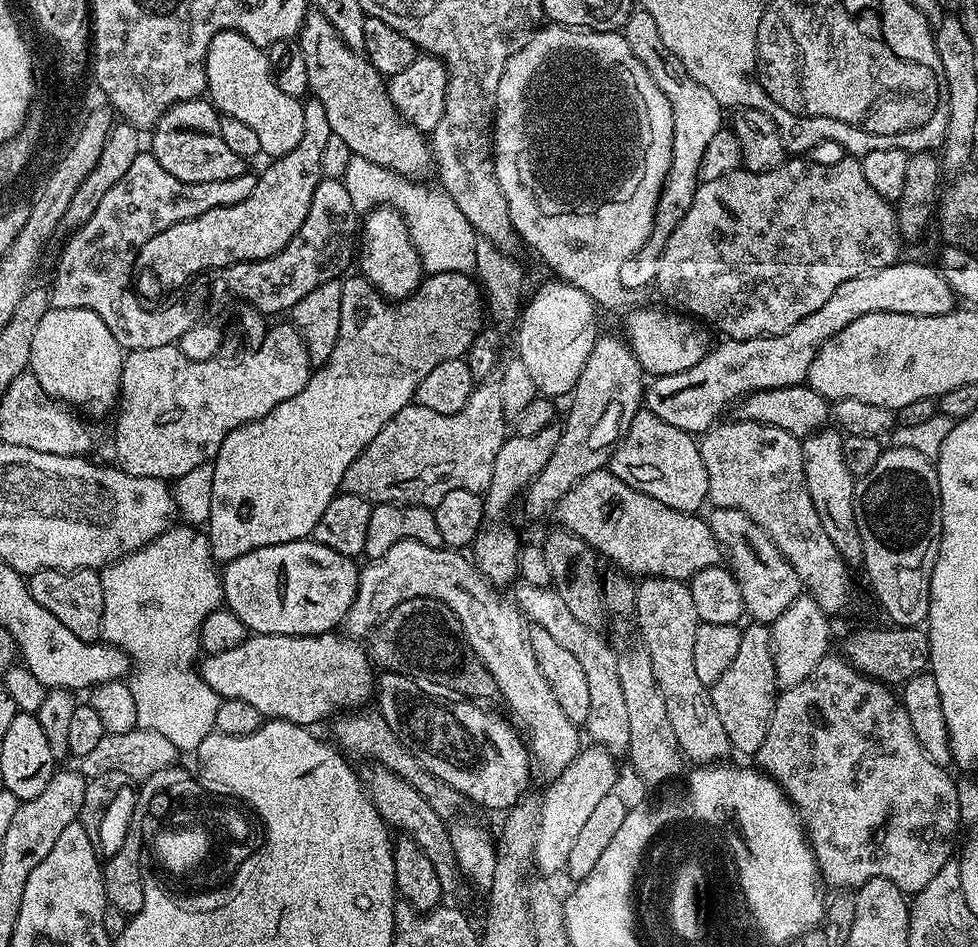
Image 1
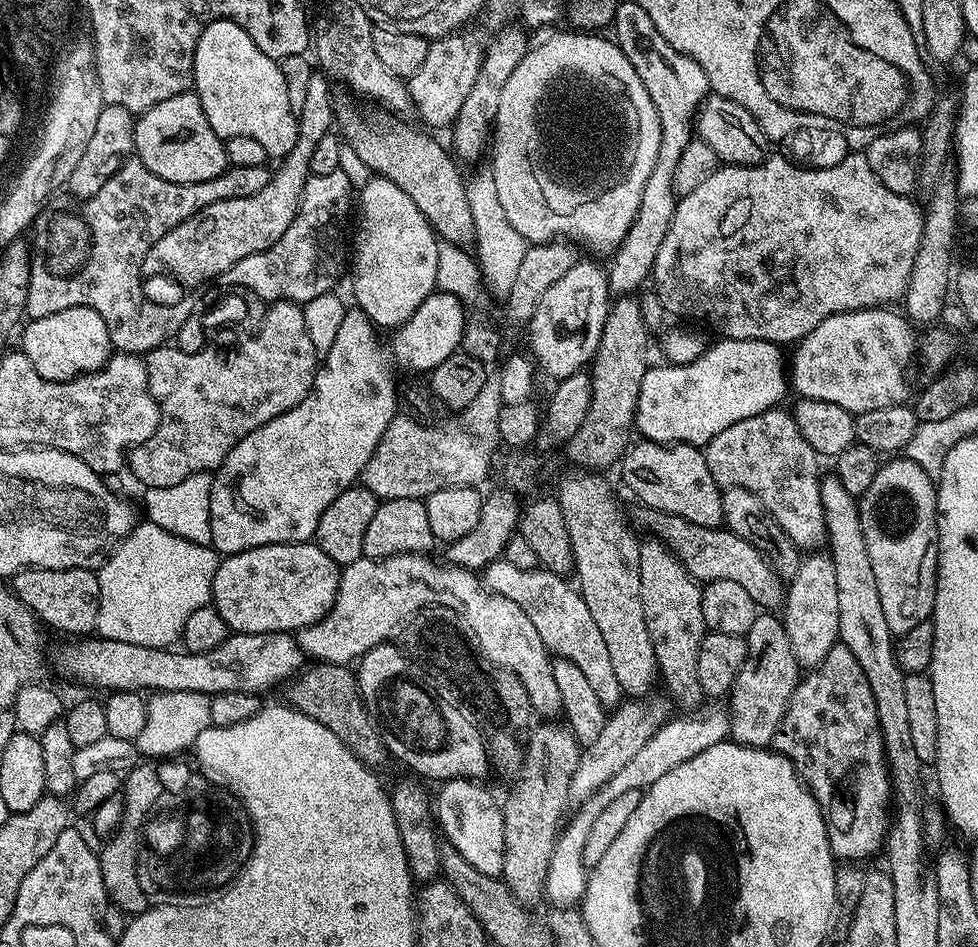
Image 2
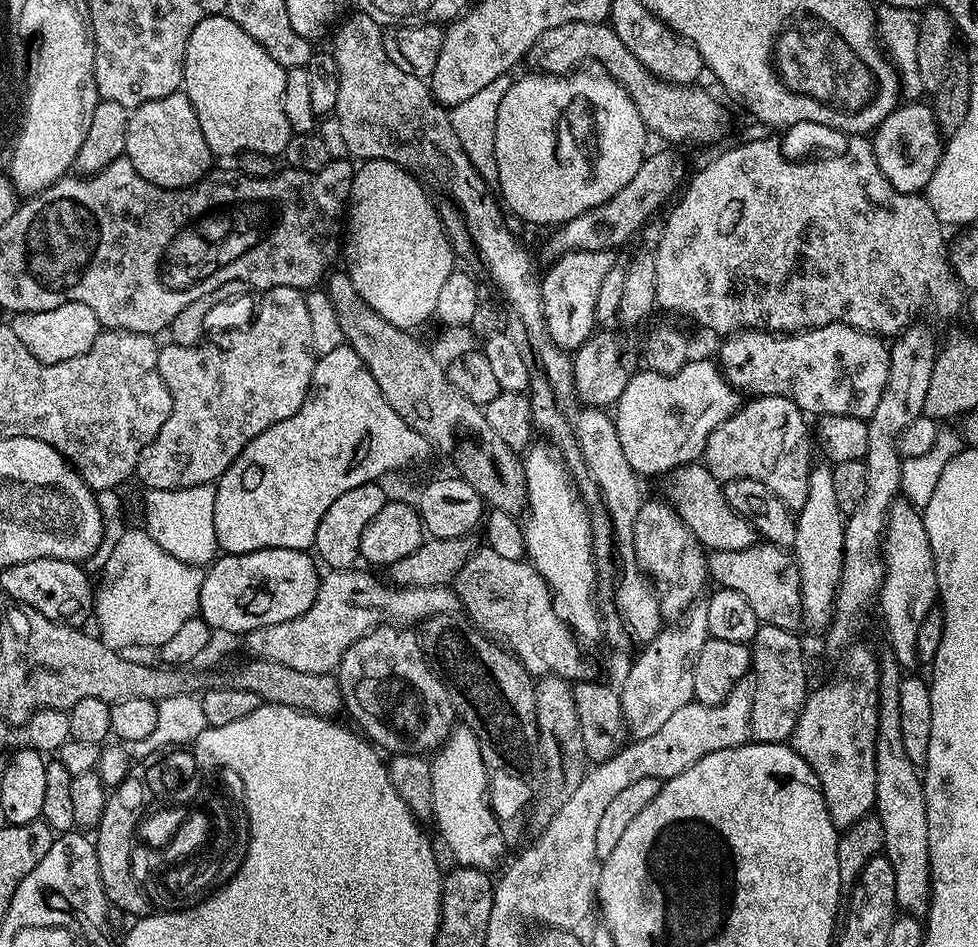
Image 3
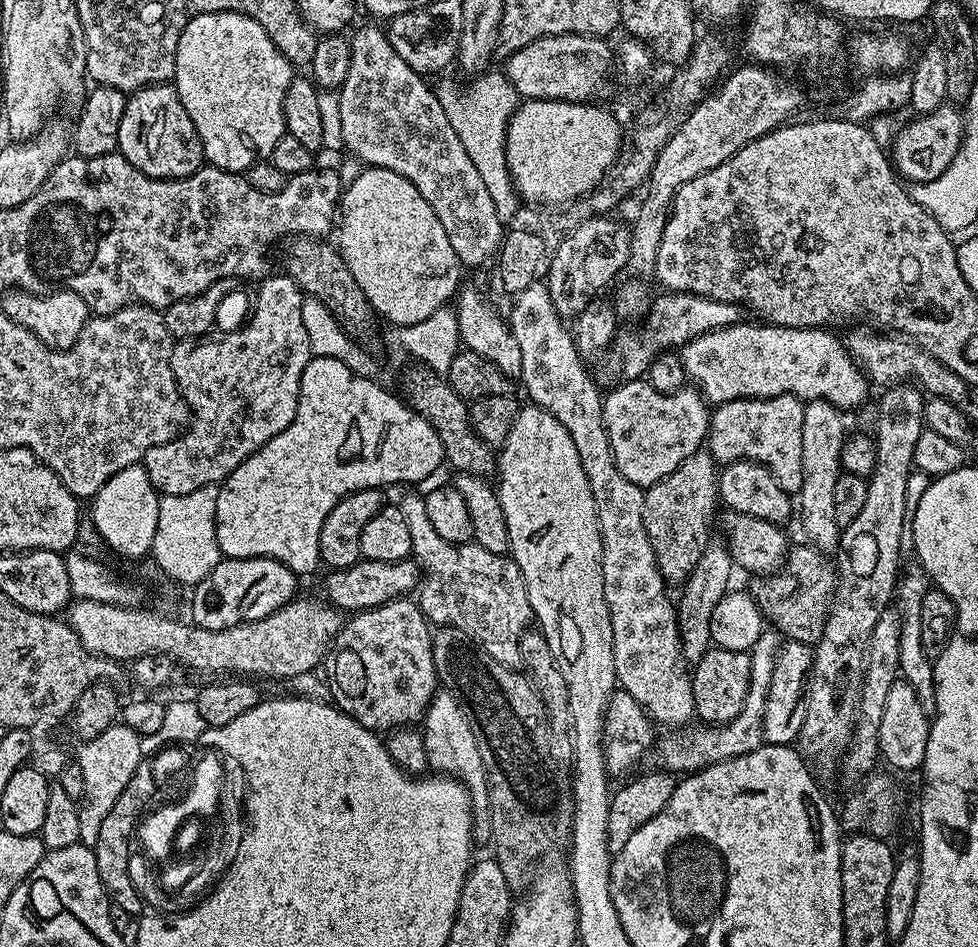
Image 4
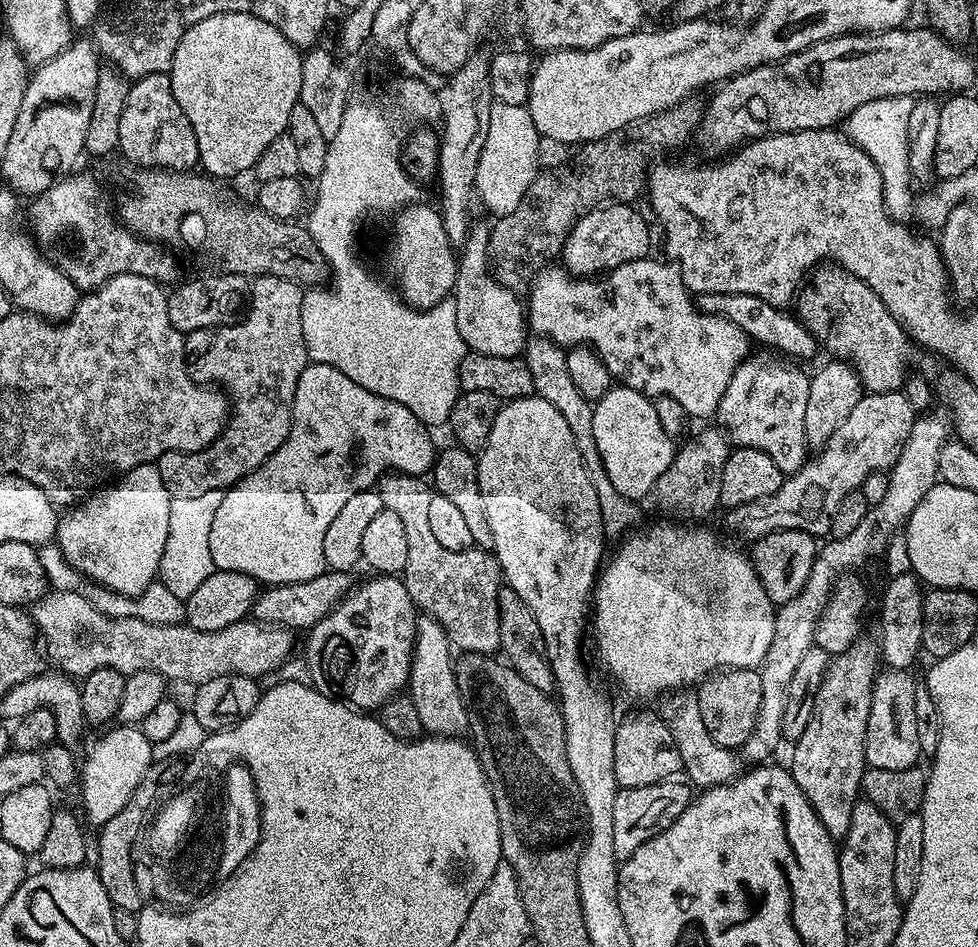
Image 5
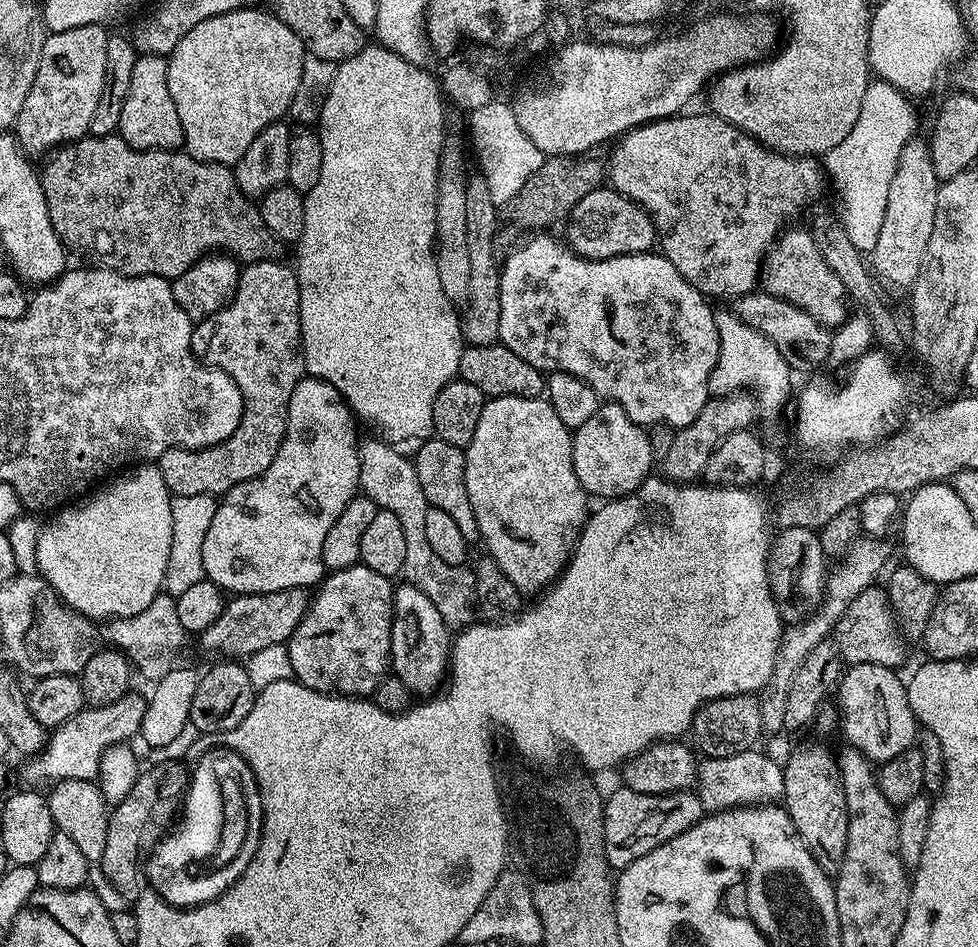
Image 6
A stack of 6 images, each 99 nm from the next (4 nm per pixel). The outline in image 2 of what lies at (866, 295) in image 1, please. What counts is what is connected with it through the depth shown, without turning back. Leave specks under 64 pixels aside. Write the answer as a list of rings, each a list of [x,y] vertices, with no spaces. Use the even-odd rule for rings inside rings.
[[[727,338],[717,339],[717,344],[713,348],[705,347],[698,358],[687,362],[664,362],[661,368],[649,367],[648,372],[642,378],[642,390],[638,390],[638,406],[636,407],[635,431],[645,440],[652,440],[656,444],[695,444],[697,446],[707,446],[711,440],[722,430],[730,430],[734,422],[746,422],[746,418],[754,418],[766,410],[777,407],[781,403],[780,399],[790,388],[790,372],[786,367],[786,356],[783,356],[781,345],[771,344],[765,340],[729,340]]]

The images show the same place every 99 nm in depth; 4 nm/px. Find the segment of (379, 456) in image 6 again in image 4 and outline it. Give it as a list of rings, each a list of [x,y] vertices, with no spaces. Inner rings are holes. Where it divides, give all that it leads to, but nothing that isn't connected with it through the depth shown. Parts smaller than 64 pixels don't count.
[[[404,496],[398,501],[402,518],[406,518],[406,527],[410,530],[410,546],[412,556],[420,565],[421,578],[418,589],[418,603],[424,617],[433,625],[462,630],[481,648],[494,658],[494,662],[502,662],[502,666],[516,668],[521,663],[520,636],[533,623],[530,598],[526,594],[526,582],[522,578],[520,568],[511,555],[499,556],[490,554],[490,550],[482,550],[478,543],[451,544],[446,538],[438,538],[434,525],[426,514],[424,496]]]

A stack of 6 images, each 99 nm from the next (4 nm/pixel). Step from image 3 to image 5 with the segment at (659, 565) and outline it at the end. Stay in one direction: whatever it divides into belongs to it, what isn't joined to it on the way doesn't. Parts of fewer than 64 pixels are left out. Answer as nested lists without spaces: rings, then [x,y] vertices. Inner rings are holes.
[[[719,427],[704,428],[696,432],[685,444],[681,443],[676,450],[676,457],[666,466],[666,474],[658,478],[654,496],[669,512],[669,517],[680,522],[686,520],[704,520],[715,508],[721,507],[722,466],[726,466],[726,458],[730,451],[727,432]]]

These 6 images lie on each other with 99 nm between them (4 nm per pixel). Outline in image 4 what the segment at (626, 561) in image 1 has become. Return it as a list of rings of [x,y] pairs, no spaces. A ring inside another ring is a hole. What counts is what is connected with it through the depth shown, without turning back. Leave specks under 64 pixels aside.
[[[807,542],[793,543],[783,568],[771,576],[757,575],[752,581],[750,595],[756,600],[765,621],[788,640],[813,646],[820,643],[826,630],[828,613],[832,611],[832,597],[836,595],[838,568],[825,553]]]

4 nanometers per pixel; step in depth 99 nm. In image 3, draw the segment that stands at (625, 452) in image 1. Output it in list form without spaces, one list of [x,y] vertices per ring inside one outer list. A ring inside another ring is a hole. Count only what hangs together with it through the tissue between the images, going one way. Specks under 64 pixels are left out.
[[[703,463],[684,464],[681,468],[675,468],[667,473],[664,482],[663,495],[668,503],[682,518],[682,522],[686,522],[694,538],[698,538],[698,542],[704,545],[709,553],[746,550],[757,543],[758,537],[752,529],[752,524],[744,516],[736,515],[736,511],[726,502],[721,481],[716,480]]]

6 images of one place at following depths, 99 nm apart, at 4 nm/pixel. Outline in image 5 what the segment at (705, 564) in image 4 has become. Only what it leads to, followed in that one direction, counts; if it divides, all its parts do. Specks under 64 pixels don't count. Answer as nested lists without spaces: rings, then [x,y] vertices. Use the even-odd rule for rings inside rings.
[[[903,391],[861,395],[858,406],[850,410],[842,426],[830,434],[823,448],[813,455],[816,456],[813,460],[812,457],[805,459],[804,465],[785,478],[774,494],[727,509],[723,513],[725,526],[732,532],[741,532],[748,542],[782,530],[798,530],[817,538],[827,537],[842,498],[863,489],[870,474],[891,469],[896,463],[917,415]]]

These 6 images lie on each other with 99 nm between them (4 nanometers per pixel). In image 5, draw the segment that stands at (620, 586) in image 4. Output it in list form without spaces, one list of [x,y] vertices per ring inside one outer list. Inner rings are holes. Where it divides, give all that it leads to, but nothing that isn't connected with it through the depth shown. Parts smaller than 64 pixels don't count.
[[[532,338],[527,341],[522,358],[528,363],[530,378],[534,378],[535,395],[546,398],[546,402],[550,402],[550,406],[554,406],[554,410],[558,410],[558,414],[566,418],[566,426],[570,426],[570,434],[574,434],[576,445],[582,454],[582,462],[590,474],[594,494],[598,494],[605,537],[620,538],[631,533],[641,523],[639,522],[641,505],[620,494],[610,482],[610,478],[606,478],[606,470],[594,446],[594,414],[592,413],[594,404],[580,393],[578,386],[574,386],[574,378],[570,378],[568,369],[567,351],[561,345],[555,344],[551,338]],[[673,691],[665,695],[659,704],[658,715],[664,719],[666,726],[670,726],[670,734],[674,734],[674,744],[678,746],[683,775],[697,789],[703,790],[712,788],[716,784],[728,784],[741,775],[741,757],[731,748],[718,746],[718,742],[714,742],[714,738],[710,738],[710,734],[706,731],[702,714],[698,710],[698,698],[695,691]]]

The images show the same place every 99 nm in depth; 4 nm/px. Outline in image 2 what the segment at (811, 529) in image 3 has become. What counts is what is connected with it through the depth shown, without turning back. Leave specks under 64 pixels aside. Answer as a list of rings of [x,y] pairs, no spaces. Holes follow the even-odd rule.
[[[816,550],[805,555],[798,566],[798,574],[787,585],[782,619],[786,626],[786,638],[790,638],[790,647],[794,650],[794,658],[801,669],[811,670],[830,654],[830,650],[839,641],[838,634],[838,582],[834,579],[834,562],[832,557],[823,551]]]

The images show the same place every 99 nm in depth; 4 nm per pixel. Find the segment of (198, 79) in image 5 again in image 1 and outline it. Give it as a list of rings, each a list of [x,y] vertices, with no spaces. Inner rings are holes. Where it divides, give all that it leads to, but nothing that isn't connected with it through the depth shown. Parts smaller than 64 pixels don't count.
[[[219,32],[214,34],[204,61],[208,79],[206,92],[211,103],[215,104],[217,112],[246,122],[246,126],[258,134],[260,151],[265,157],[285,156],[298,146],[302,139],[303,103],[278,90],[265,49],[254,46],[254,42],[240,32]]]

